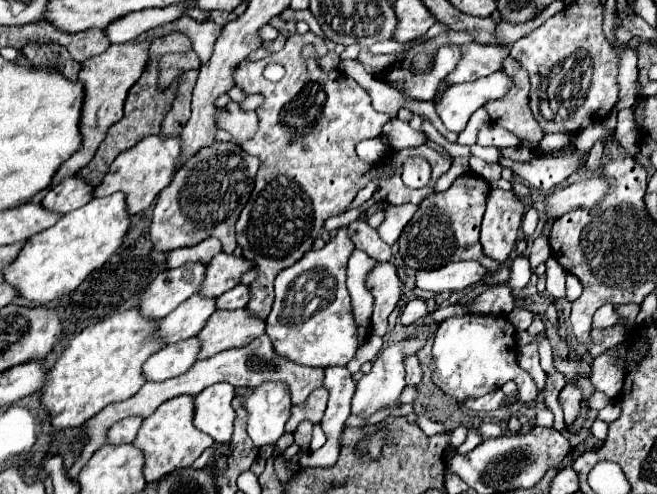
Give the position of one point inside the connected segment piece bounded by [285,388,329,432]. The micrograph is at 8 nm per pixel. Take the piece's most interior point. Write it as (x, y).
(313, 409)

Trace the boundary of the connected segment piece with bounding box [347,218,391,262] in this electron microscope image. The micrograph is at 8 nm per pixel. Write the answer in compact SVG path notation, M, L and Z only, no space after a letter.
M353 220L349 226L347 226L347 234L351 238L351 242L355 244L355 248L367 252L371 258L379 260L379 262L389 262L391 260L391 246L385 244L377 230L371 228L365 220Z

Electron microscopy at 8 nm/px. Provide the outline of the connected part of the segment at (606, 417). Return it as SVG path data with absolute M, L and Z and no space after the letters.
M610 402L605 408L598 411L598 419L604 422L611 423L619 418L621 414L621 408L617 402Z

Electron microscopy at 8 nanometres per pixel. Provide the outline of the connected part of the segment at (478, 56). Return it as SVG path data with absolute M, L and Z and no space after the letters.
M465 44L465 54L457 68L445 76L445 82L459 84L471 82L481 76L489 76L503 68L503 60L509 56L509 46L503 44Z

